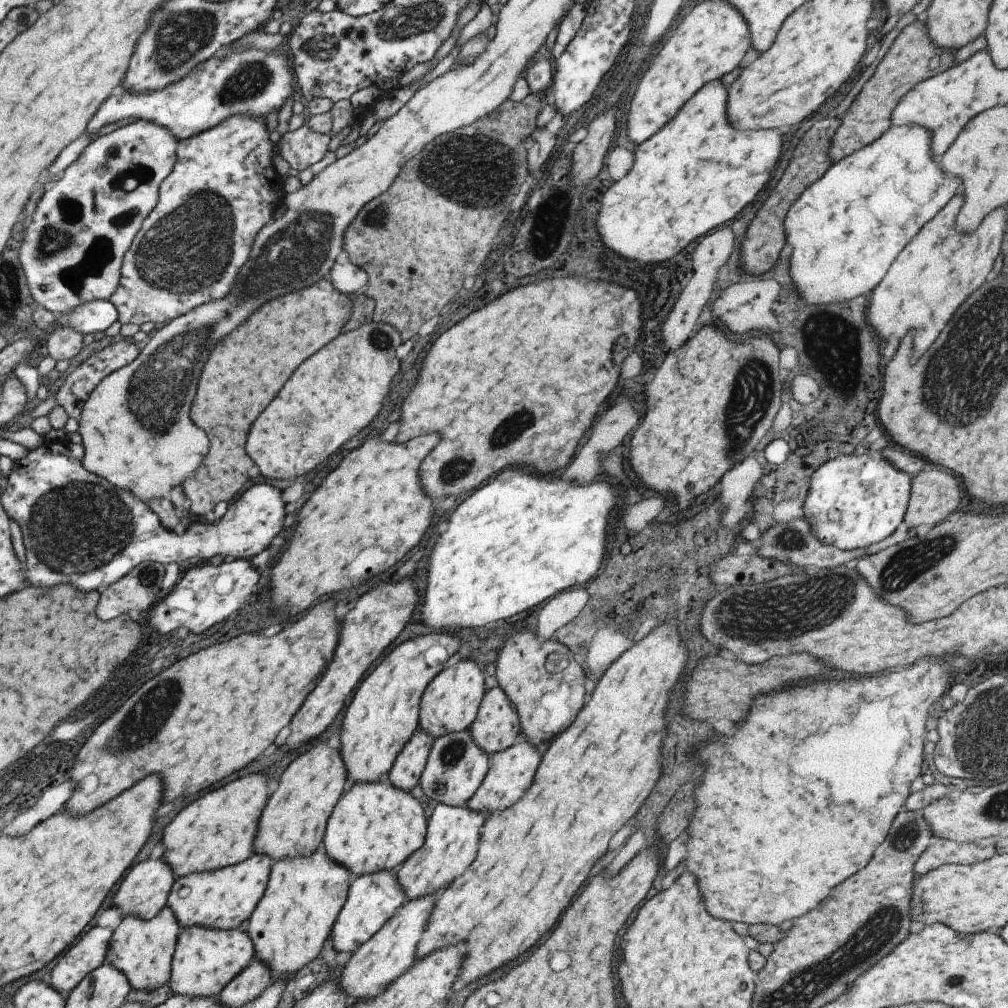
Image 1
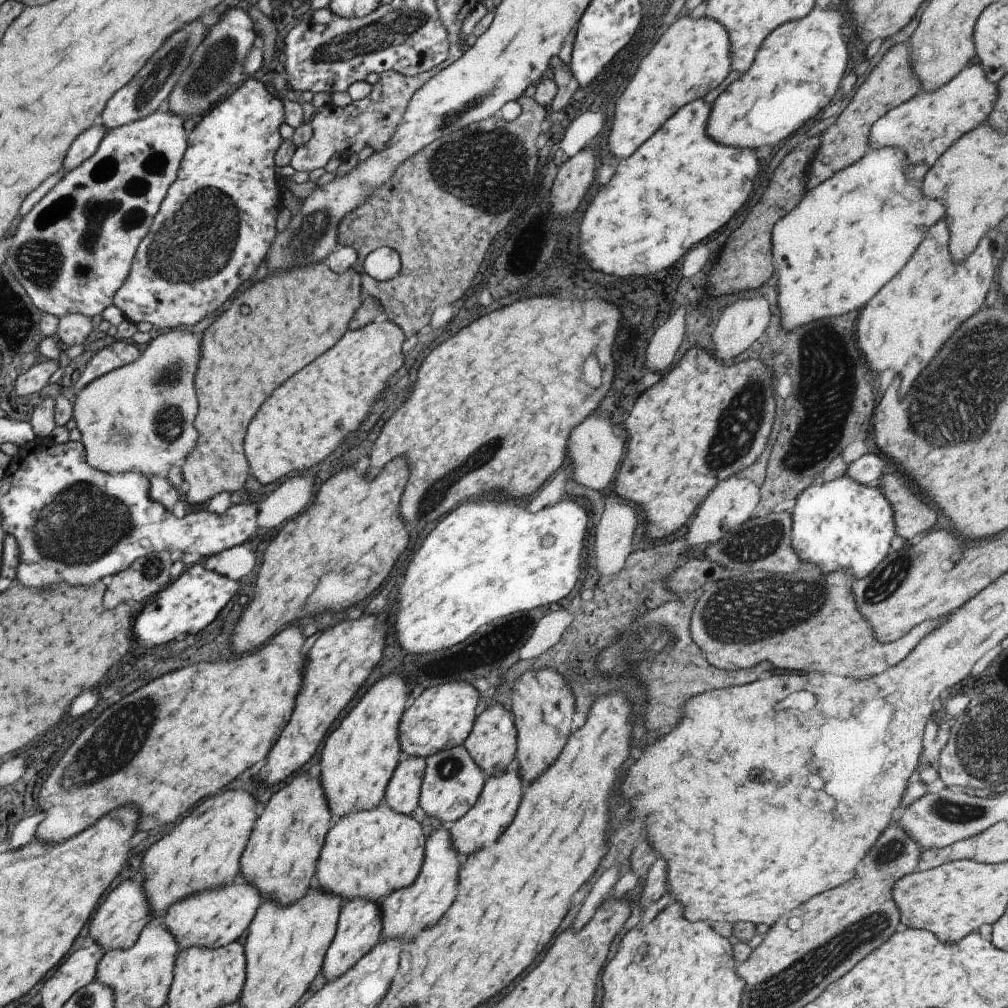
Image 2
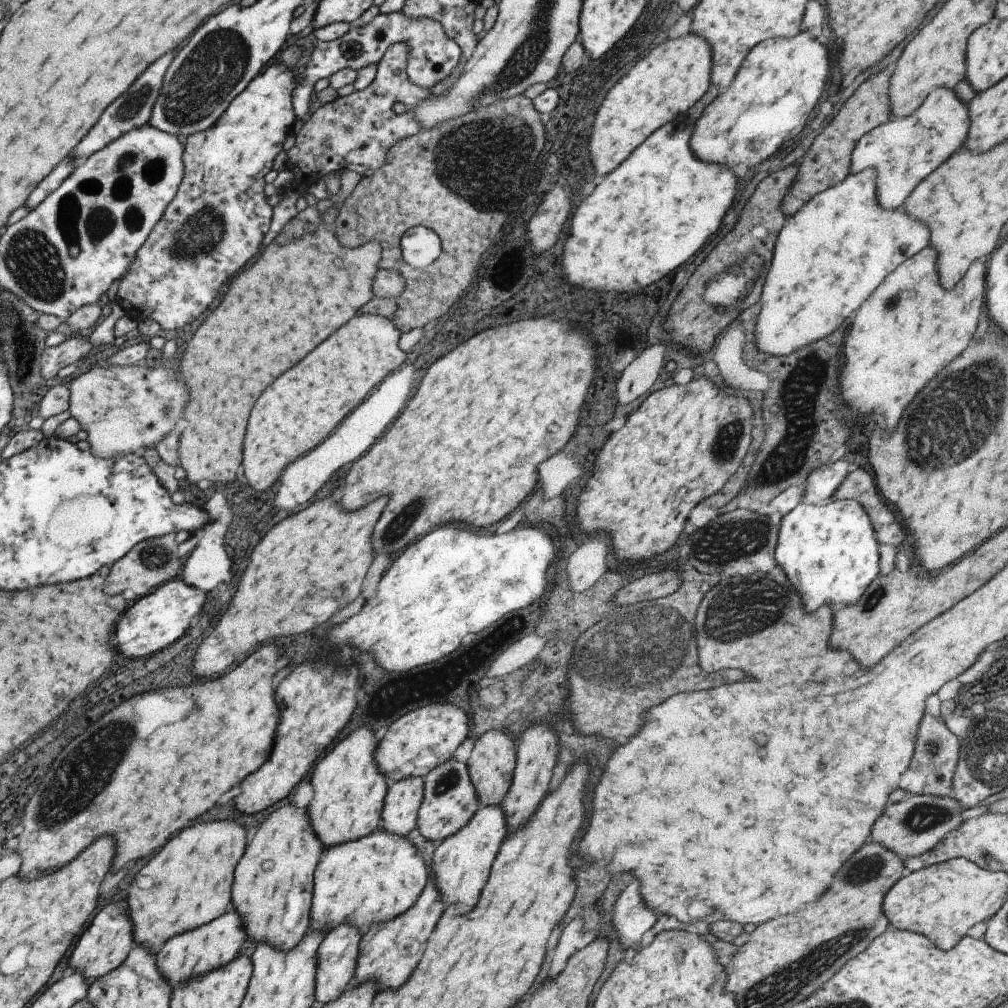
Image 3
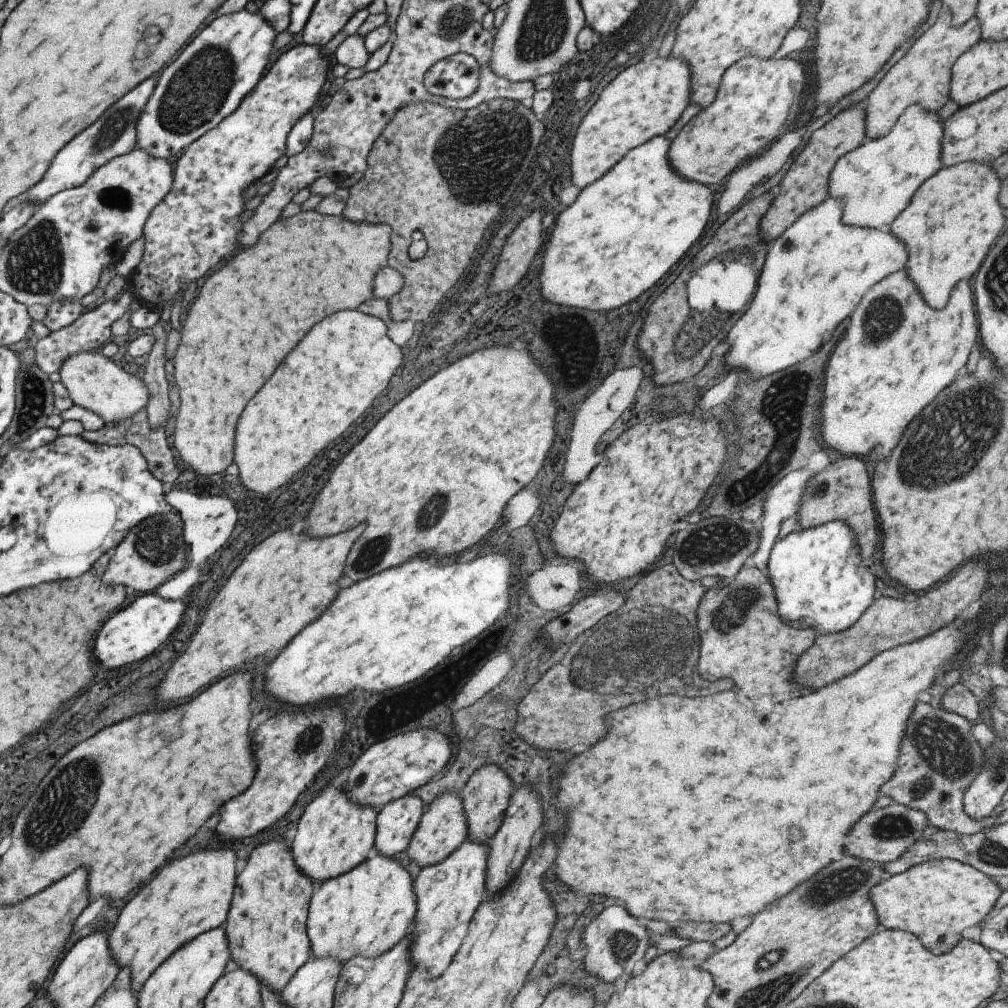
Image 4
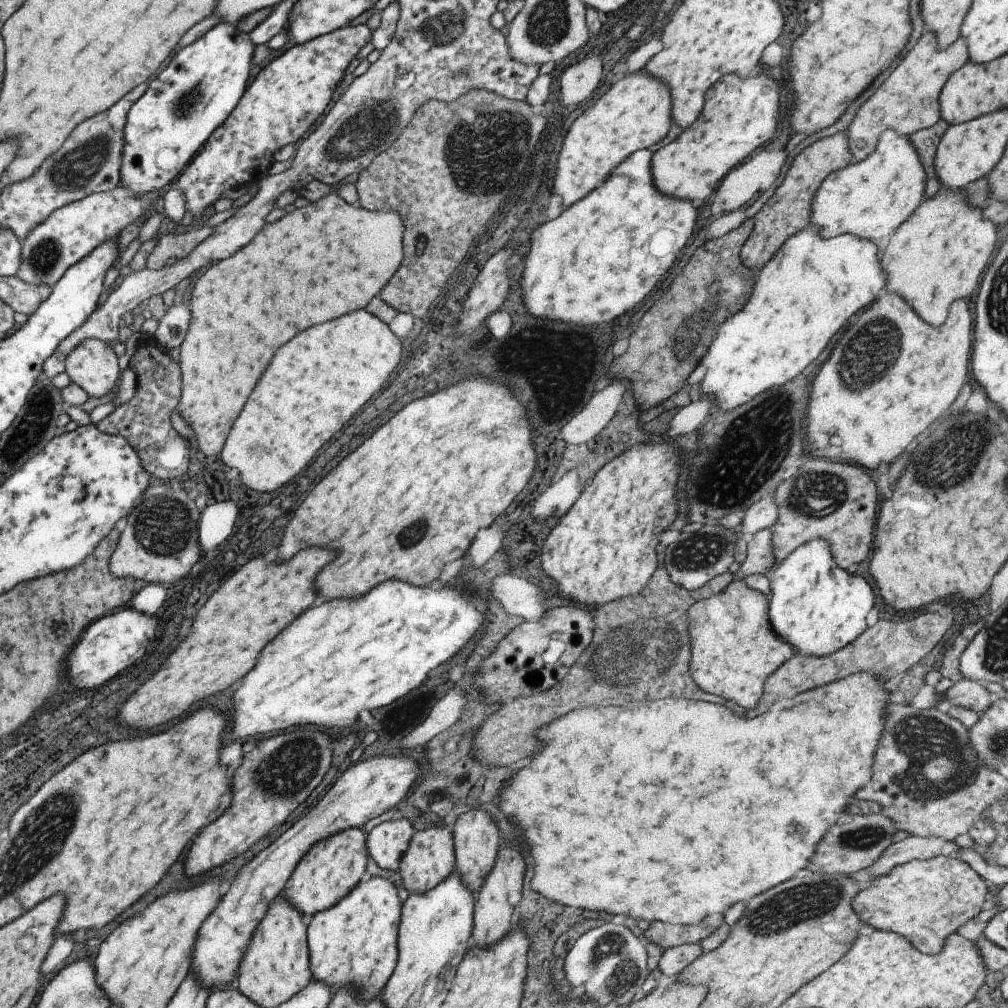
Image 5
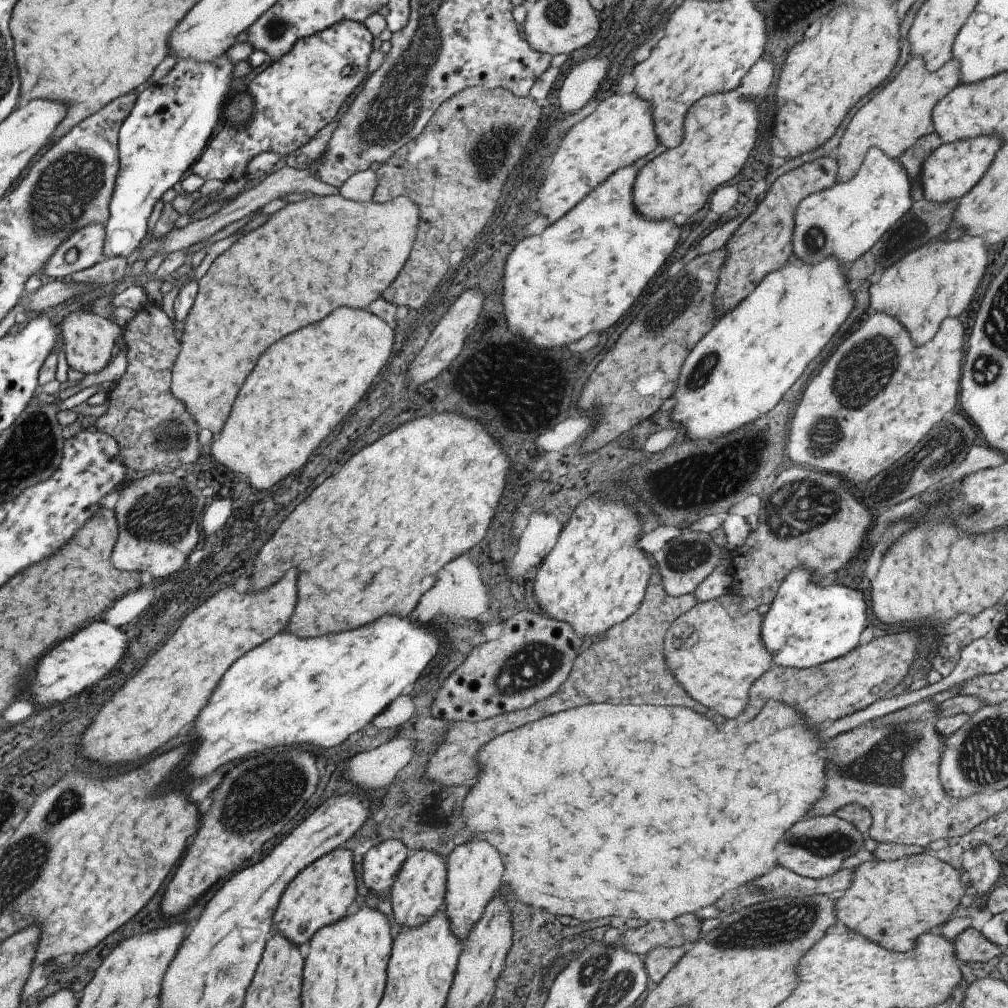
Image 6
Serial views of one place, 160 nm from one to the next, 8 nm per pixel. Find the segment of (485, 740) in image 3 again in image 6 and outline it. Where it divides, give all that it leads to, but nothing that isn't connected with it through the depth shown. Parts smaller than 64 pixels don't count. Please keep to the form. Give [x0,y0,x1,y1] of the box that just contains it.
[443,840,503,942]

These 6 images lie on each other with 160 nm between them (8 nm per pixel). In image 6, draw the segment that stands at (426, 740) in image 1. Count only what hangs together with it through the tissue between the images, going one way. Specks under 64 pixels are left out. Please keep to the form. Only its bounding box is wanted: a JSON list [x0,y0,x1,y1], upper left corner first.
[361,838,408,896]

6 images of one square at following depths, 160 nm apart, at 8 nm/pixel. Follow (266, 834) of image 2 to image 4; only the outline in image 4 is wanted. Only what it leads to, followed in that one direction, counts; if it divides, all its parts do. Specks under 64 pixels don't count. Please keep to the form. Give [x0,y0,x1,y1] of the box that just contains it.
[225,840,314,992]

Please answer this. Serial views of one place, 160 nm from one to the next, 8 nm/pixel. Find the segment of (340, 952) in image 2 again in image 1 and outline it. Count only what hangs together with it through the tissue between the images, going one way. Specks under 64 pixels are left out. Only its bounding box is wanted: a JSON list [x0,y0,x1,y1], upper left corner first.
[330,870,405,954]

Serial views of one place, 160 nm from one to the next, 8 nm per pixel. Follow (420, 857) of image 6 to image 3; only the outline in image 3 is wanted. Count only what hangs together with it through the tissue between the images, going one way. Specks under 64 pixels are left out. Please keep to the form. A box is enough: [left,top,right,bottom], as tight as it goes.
[416,758,479,841]

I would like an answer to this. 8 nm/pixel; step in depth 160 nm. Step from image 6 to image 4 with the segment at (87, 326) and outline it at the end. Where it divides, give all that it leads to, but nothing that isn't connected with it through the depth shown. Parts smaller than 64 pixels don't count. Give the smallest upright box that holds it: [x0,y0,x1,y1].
[61,351,147,423]

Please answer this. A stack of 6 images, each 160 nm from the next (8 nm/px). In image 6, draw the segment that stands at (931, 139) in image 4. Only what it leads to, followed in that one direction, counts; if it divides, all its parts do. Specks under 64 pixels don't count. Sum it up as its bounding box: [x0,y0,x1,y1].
[791,148,912,268]

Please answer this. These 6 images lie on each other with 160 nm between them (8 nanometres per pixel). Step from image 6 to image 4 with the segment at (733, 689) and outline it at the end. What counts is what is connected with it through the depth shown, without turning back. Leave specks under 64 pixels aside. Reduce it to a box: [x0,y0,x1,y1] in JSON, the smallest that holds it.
[696,562,817,700]

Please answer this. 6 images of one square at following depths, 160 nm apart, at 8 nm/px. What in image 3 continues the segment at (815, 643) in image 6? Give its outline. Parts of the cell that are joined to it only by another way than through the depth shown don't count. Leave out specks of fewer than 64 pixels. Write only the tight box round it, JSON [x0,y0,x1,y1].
[775,500,879,612]

